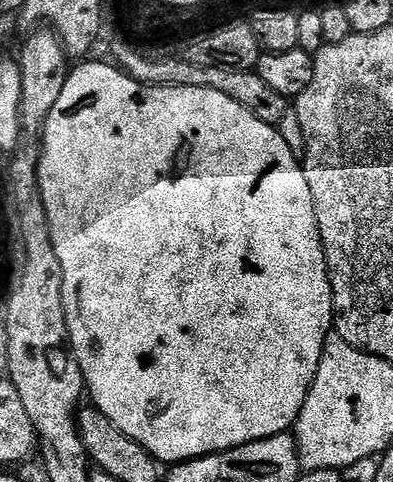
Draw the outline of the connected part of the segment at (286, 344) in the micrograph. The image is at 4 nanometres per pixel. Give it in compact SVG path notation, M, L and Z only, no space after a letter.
M82 61L82 62L79 62L79 63L82 63L82 64L80 64L80 65L79 65L79 67L78 67L78 68L76 68L76 69L75 69L75 71L74 71L74 68L73 68L73 70L71 70L71 71L70 71L70 72L69 72L69 74L67 74L67 77L66 77L66 84L65 84L65 85L64 85L64 89L63 89L63 91L61 91L61 93L60 93L60 97L59 97L59 99L57 99L57 100L56 100L56 105L52 105L52 113L48 113L48 117L47 117L47 118L46 118L46 123L45 123L45 125L44 125L44 126L43 126L43 127L42 127L42 133L41 133L41 136L40 136L40 158L39 158L39 161L38 161L38 180L39 180L39 181L40 181L40 189L41 189L41 190L42 190L42 200L43 200L43 201L44 201L44 205L45 205L45 206L46 206L46 216L47 216L47 217L48 217L48 225L49 225L49 226L50 226L50 236L51 236L51 237L52 237L52 245L53 245L53 246L54 246L54 248L55 248L55 249L56 249L56 257L57 257L57 258L58 258L58 260L59 260L59 261L60 261L60 269L61 269L61 270L62 270L62 300L63 300L63 301L64 301L64 313L65 313L65 314L66 314L66 333L67 333L67 336L68 336L68 346L69 346L69 348L70 348L70 350L71 350L71 352L72 352L72 354L73 354L73 357L74 357L74 359L75 359L75 361L77 361L77 362L78 362L78 368L80 368L80 370L82 370L82 381L83 381L83 384L84 384L84 387L85 387L85 390L86 390L86 391L87 391L87 392L88 392L88 399L89 399L89 402L90 402L90 403L91 403L91 404L93 404L93 406L95 406L95 407L97 407L97 408L98 408L98 411L99 411L99 412L100 412L100 413L104 413L104 417L108 417L108 421L112 421L112 425L116 425L116 429L120 429L120 430L121 430L121 431L122 431L122 432L123 432L123 433L124 433L124 434L126 434L126 435L127 435L127 436L128 436L128 438L130 438L130 439L131 439L131 440L132 440L132 441L136 441L136 442L137 442L137 443L139 443L139 444L140 444L140 446L141 446L141 447L143 447L143 448L144 448L144 450L145 450L145 451L147 451L147 452L148 452L148 453L149 453L149 454L150 454L150 455L153 455L153 456L154 456L154 458L155 458L155 460L157 460L157 462L158 462L158 463L159 463L159 464L162 464L162 465L173 465L173 464L176 464L176 463L187 463L187 461L188 461L188 460L190 460L190 459L202 459L202 458L203 458L203 457L205 457L205 456L206 456L206 455L218 455L218 454L220 454L220 453L221 453L221 451L231 451L231 449L232 449L232 448L234 448L234 447L242 447L242 446L244 446L244 445L245 445L245 443L255 443L255 442L256 442L256 441L260 441L260 440L261 440L261 439L267 439L267 438L268 438L268 437L276 437L276 436L277 436L277 435L284 435L284 434L287 434L287 432L289 432L289 431L290 431L290 430L291 430L291 428L293 428L293 427L294 427L294 426L295 426L295 423L296 423L296 422L297 422L297 420L298 420L298 418L299 418L299 417L300 417L300 413L301 413L301 410L302 410L302 408L304 408L304 403L305 403L305 399L306 399L306 398L307 398L307 397L308 397L308 393L309 393L309 389L310 389L310 387L311 387L311 386L312 386L312 385L313 385L313 381L314 381L314 378L315 378L315 377L316 377L316 375L317 375L317 367L318 367L318 366L319 366L319 365L320 365L320 361L321 361L321 353L322 353L322 350L323 350L323 349L324 349L324 345L325 345L325 344L326 344L326 336L327 336L327 334L328 334L328 332L329 332L329 331L330 331L330 330L331 330L331 328L333 328L333 325L334 325L334 298L333 298L333 297L332 297L332 285L331 285L331 284L330 284L330 274L329 274L329 273L328 273L328 269L327 269L327 268L326 268L326 254L325 254L325 253L324 253L324 245L323 245L323 244L322 244L322 238L321 238L321 237L320 237L320 229L319 229L319 228L318 228L318 222L317 222L317 221L316 221L316 209L315 209L315 208L314 208L314 202L313 202L313 201L312 201L312 189L308 189L308 181L307 181L307 180L306 180L306 178L305 178L305 177L304 177L304 173L303 173L303 172L302 172L302 165L301 165L301 162L300 162L300 159L299 159L299 156L298 156L298 155L297 155L297 154L296 154L296 152L294 152L294 150L292 150L292 148L290 148L290 147L289 147L289 145L288 145L288 143L287 143L287 141L285 141L285 138L284 138L284 137L283 137L283 136L282 136L282 135L281 135L281 133L280 133L280 131L279 131L279 128L278 128L278 127L273 127L273 126L272 126L272 125L268 125L268 124L267 124L267 123L265 123L265 122L264 122L264 121L260 121L260 117L256 117L256 116L255 116L255 115L253 115L253 114L252 114L252 113L248 113L248 109L244 109L244 105L240 105L240 101L232 101L232 97L224 97L224 93L216 93L216 89L196 89L196 88L195 88L195 87L164 87L164 86L161 86L161 85L147 85L147 84L144 84L144 83L137 83L137 82L136 82L136 80L135 80L135 79L134 79L134 78L132 78L132 76L130 76L130 75L127 75L127 74L126 74L126 72L125 72L125 71L123 71L123 70L121 70L121 69L119 69L119 68L118 68L118 67L117 67L117 66L114 66L114 65L111 65L111 67L109 67L109 65L108 65L108 64L106 64L106 63L86 63L86 62L90 62L90 61Z

